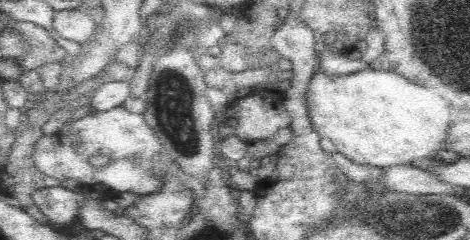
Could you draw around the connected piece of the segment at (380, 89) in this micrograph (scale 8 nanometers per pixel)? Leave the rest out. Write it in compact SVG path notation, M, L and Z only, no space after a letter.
M369 65L362 71L348 75L328 75L319 68L312 73L306 89L306 106L318 135L327 137L334 144L334 150L360 165L389 167L392 165L422 164L437 159L437 152L448 133L451 111L442 97L434 91L414 85L412 81L392 71L378 71Z

